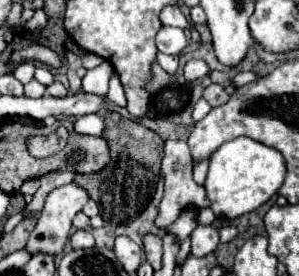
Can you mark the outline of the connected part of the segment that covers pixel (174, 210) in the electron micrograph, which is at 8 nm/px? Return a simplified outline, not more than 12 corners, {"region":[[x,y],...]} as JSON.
{"region":[[166,140],[164,198],[154,224],[168,228],[184,206],[208,208],[206,190],[192,180],[184,140]]}

